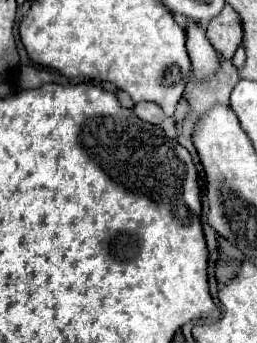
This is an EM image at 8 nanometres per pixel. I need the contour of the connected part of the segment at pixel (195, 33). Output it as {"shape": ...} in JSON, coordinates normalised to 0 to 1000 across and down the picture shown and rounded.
{"shape":[[[735,61],[720,90],[728,90],[728,155],[751,190],[751,213],[767,224],[829,219],[852,195],[852,166],[829,131],[805,120],[798,79],[774,73],[767,61]]]}

